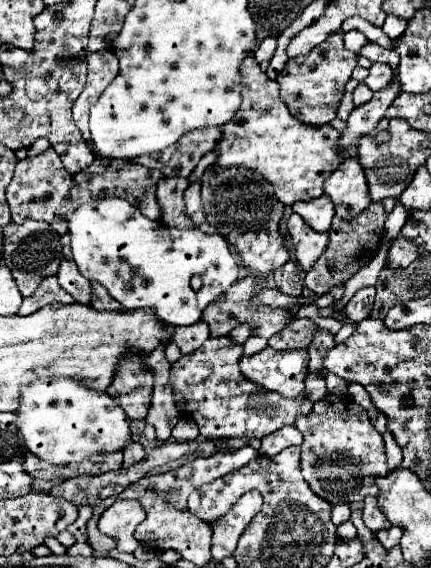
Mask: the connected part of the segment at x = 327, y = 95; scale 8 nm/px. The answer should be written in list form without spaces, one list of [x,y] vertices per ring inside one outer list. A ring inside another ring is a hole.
[[[342,33],[330,35],[326,41],[316,45],[308,55],[288,59],[280,75],[276,77],[280,85],[280,99],[286,103],[290,113],[308,125],[324,125],[336,117],[336,109],[342,101],[346,83],[354,67],[358,65],[358,55],[344,47]]]

